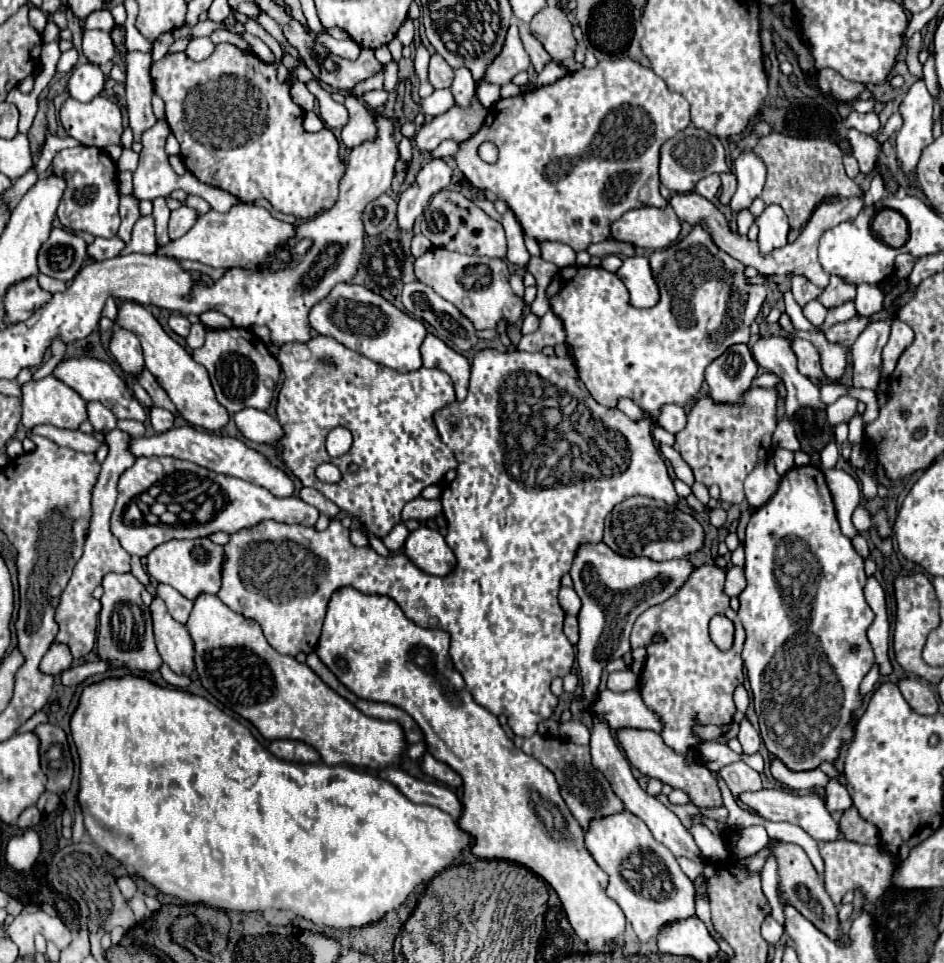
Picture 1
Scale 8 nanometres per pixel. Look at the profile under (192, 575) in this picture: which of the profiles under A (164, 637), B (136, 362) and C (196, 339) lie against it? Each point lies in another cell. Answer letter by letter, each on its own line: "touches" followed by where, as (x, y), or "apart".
A: apart
B: apart
C: apart

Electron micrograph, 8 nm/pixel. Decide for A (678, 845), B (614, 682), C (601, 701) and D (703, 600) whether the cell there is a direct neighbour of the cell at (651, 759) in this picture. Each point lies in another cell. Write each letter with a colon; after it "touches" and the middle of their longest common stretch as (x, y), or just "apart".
A: touches (622, 750)
B: apart
C: touches (639, 728)
D: touches (669, 746)

